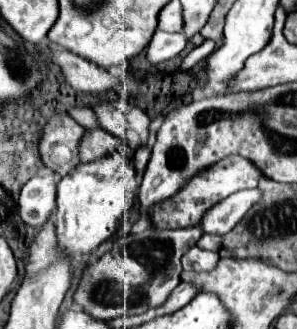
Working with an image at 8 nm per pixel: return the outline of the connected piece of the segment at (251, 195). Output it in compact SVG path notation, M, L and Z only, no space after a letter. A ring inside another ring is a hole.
M257 188L235 192L235 194L227 196L225 200L217 202L215 206L211 206L211 210L207 210L203 220L199 222L199 228L203 230L203 234L223 236L247 214L247 210L257 200L259 200L259 190Z

